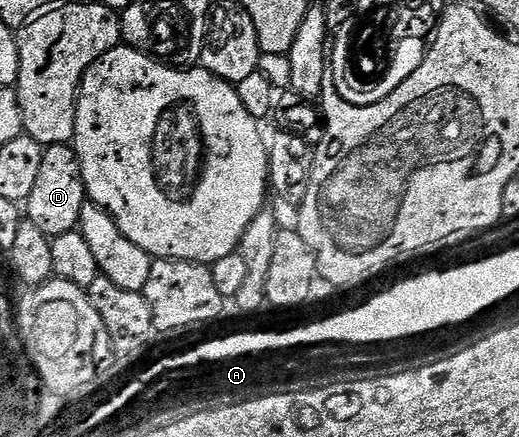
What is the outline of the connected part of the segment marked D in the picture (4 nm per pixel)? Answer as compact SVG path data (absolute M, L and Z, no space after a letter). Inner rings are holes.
M62 143L46 148L41 157L41 173L33 185L25 204L26 218L37 225L48 237L76 230L81 217L81 209L87 199L87 189L83 185L83 174L74 146Z

